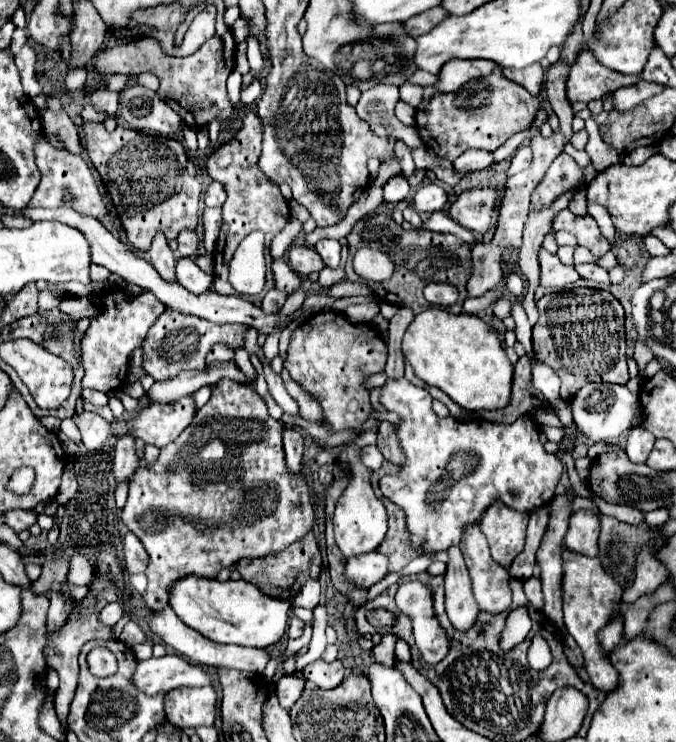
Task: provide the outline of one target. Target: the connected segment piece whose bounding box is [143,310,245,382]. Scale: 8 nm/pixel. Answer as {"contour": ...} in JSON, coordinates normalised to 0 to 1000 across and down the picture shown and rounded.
{"contour":[[[244,418],[232,429],[232,434],[223,439],[212,461],[212,499],[232,515],[259,509],[268,499],[294,499],[303,493],[306,474],[312,472],[315,464],[330,461],[342,469],[357,469],[359,450],[362,450],[362,439],[354,439],[354,437],[318,439],[291,426],[274,426],[259,418]]]}

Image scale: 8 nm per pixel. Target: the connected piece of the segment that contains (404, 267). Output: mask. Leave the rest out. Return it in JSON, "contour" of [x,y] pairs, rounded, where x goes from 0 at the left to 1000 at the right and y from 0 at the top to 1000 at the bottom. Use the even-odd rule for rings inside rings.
{"contour":[[[567,286],[546,288],[534,294],[522,310],[513,318],[516,323],[516,345],[522,348],[525,337],[534,332],[561,332],[561,337],[578,342],[584,350],[587,361],[584,369],[570,377],[570,380],[543,380],[543,385],[552,391],[561,404],[581,410],[587,415],[605,415],[617,426],[623,418],[632,418],[638,410],[626,402],[626,388],[638,380],[661,380],[670,383],[679,391],[679,404],[676,410],[685,410],[685,402],[691,402],[688,394],[688,380],[694,375],[697,364],[697,345],[694,345],[694,332],[670,318],[670,315],[649,315],[649,313],[635,313],[635,310],[596,310],[578,291]]]}

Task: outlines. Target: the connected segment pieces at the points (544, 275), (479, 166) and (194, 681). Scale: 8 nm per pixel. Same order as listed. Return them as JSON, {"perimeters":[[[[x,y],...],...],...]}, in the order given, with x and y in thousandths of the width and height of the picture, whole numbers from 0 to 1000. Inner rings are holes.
{"perimeters":[[[[800,334],[797,340],[797,356],[800,356],[800,385],[806,388],[836,391],[842,388],[842,383],[851,383],[857,377],[857,369],[848,358],[830,356],[824,342],[815,342],[806,334]]],[[[697,199],[691,205],[685,205],[673,218],[673,232],[691,237],[697,232],[706,232],[706,229],[714,229],[720,224],[729,221],[729,205],[720,205],[720,202],[706,202],[706,199]]],[[[244,881],[241,887],[220,887],[203,895],[200,925],[226,938],[232,933],[250,933],[265,925],[303,925],[312,922],[312,911],[288,895],[280,895],[262,881]]]]}

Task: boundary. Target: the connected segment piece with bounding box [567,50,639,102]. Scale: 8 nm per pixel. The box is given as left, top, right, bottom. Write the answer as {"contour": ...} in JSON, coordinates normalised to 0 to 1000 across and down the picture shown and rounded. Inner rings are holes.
{"contour":[[[862,67],[845,92],[839,108],[839,129],[845,137],[874,137],[939,111],[945,111],[945,102],[913,100],[910,94],[895,92],[871,67]]]}

